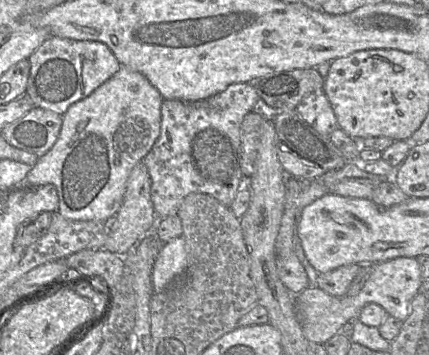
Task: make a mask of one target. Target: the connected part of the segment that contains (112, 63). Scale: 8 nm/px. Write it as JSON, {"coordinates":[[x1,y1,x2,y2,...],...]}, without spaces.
{"coordinates":[[57,36,46,39,28,60,30,74,25,94,34,107,50,110,61,116,72,104,88,97,121,68,121,64,106,44]]}

